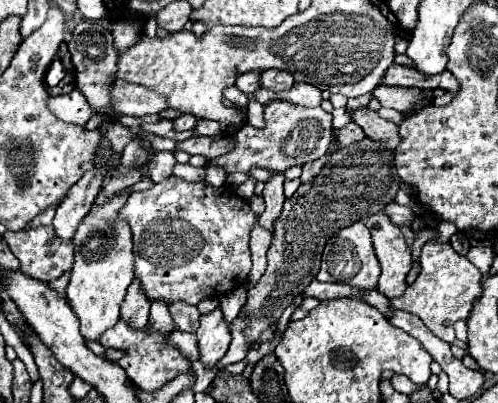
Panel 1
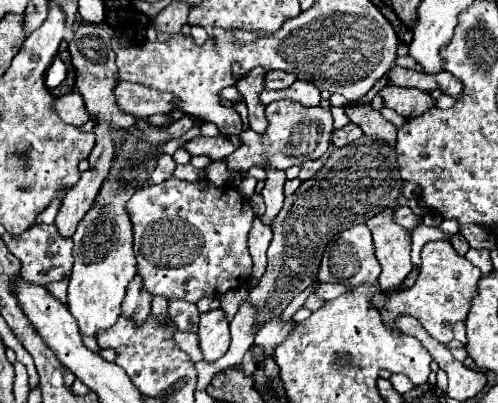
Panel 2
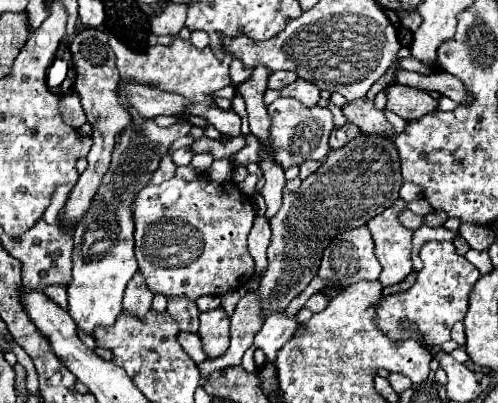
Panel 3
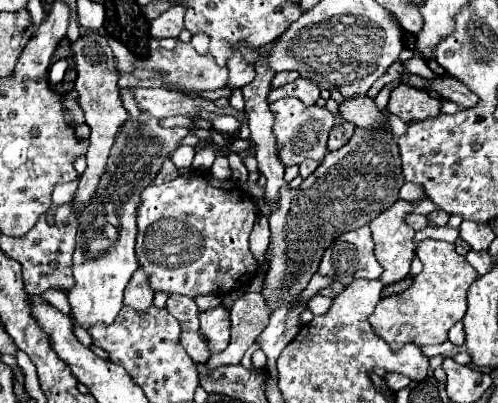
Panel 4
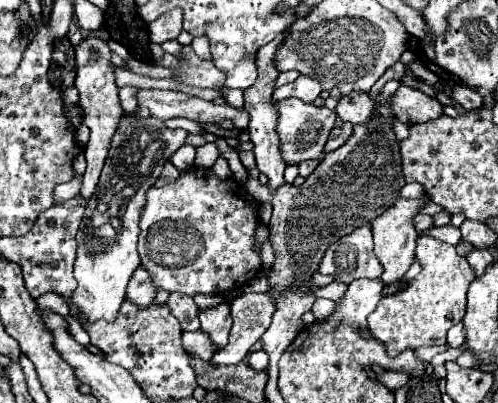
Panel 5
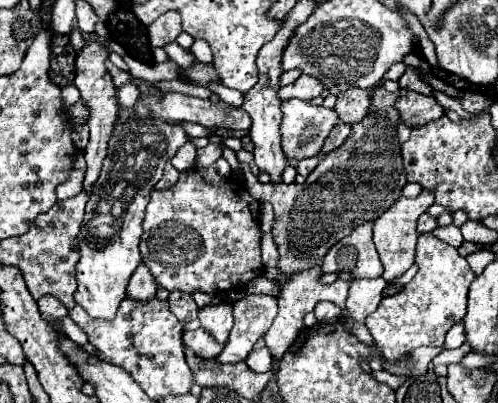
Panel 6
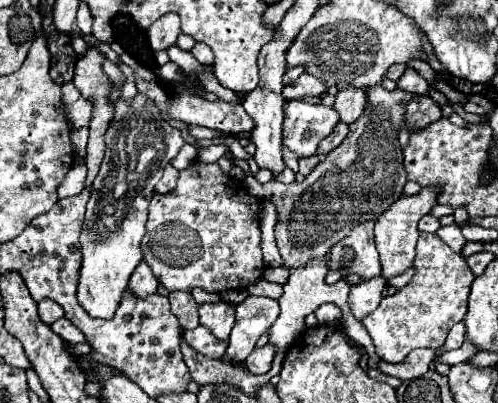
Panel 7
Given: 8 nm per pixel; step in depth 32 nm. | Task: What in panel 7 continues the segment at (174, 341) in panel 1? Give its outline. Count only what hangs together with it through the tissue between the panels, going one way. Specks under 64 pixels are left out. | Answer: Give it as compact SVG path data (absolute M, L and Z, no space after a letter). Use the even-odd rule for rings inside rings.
M198 326L194 330L186 330L184 342L208 358L220 358L224 354L224 348L228 346L228 342L216 340L212 336L212 332L208 332L204 326Z

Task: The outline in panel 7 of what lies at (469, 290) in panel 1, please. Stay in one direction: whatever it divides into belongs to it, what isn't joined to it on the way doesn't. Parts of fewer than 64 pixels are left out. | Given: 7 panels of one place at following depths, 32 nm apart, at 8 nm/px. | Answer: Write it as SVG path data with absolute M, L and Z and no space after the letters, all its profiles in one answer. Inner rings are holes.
M420 234L414 258L416 274L394 296L382 298L380 306L362 320L374 340L378 358L402 362L414 348L440 348L448 330L466 316L470 284L474 280L466 260L446 246L436 234Z

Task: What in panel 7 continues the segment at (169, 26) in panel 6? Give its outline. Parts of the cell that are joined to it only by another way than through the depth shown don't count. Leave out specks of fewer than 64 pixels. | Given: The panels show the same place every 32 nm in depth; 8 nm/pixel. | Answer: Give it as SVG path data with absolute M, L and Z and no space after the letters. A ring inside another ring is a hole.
M168 12L148 28L148 42L152 50L166 50L168 46L176 44L180 32L180 16L176 12Z

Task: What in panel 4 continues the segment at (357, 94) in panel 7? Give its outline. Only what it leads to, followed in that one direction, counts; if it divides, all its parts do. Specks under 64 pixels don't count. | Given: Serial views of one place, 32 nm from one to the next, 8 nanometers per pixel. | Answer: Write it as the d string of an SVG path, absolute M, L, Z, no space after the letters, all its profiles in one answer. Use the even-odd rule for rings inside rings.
M368 96L356 98L356 100L346 100L340 104L340 114L344 120L354 122L358 128L366 130L378 130L378 128L388 128L384 112L380 112Z

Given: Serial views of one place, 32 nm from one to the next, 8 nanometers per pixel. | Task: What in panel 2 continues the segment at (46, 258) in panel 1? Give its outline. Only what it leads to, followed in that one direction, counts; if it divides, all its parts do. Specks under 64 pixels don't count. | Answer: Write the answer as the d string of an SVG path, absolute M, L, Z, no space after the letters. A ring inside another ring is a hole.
M36 224L32 228L28 228L26 232L14 236L10 232L2 234L8 250L22 262L22 274L24 280L34 282L34 284L50 284L56 280L62 280L64 276L70 274L72 264L74 264L74 256L72 256L72 240L64 240L54 226L46 226L46 224Z

